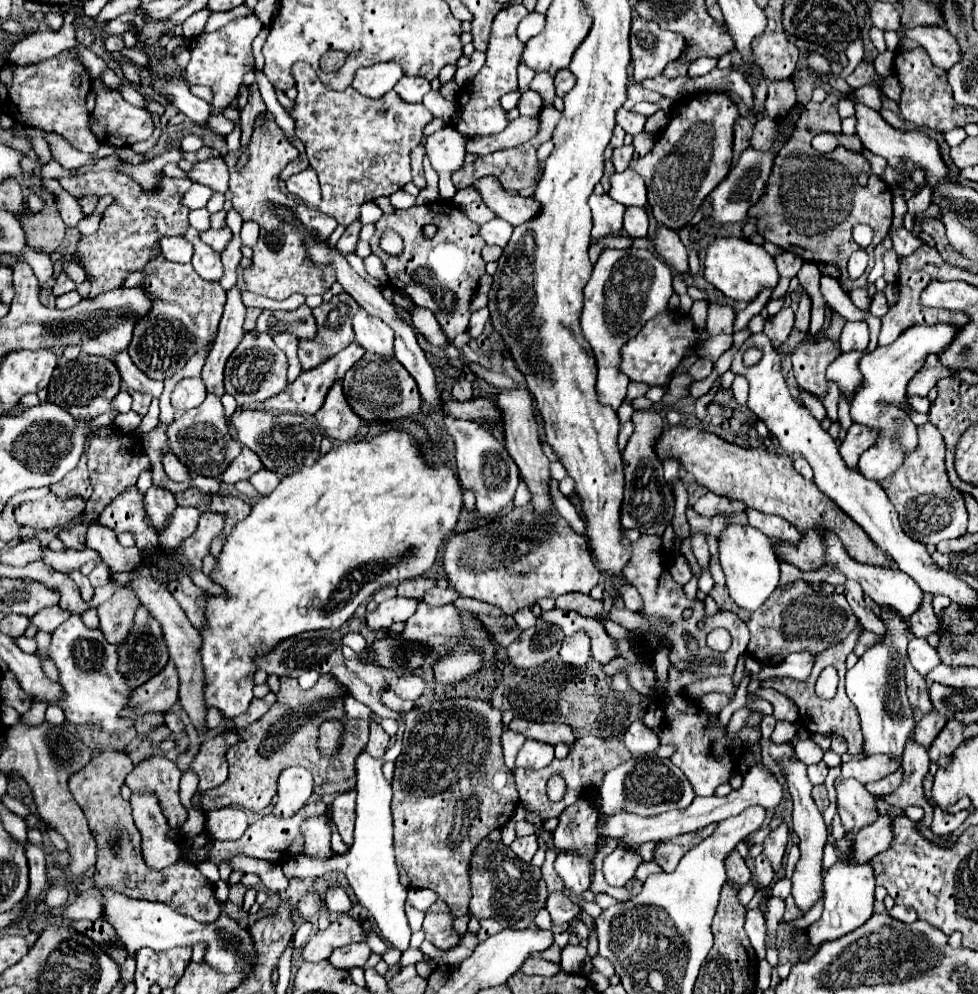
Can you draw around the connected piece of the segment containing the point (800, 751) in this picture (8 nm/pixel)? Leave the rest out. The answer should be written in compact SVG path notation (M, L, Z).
M811 738L800 740L795 747L797 757L807 766L816 764L823 759L823 750Z

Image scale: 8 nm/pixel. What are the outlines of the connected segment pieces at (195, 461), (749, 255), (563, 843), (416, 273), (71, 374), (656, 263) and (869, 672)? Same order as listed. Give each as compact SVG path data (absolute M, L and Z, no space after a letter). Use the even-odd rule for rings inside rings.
M208 394L206 400L196 410L188 410L184 416L176 418L168 426L168 444L172 452L178 456L178 460L186 468L190 468L192 474L202 474L212 478L220 476L240 454L240 444L232 438L228 430L222 402L218 396L212 396L212 394Z
M718 238L706 248L704 258L704 278L712 286L716 286L720 292L724 292L728 298L736 302L750 302L754 300L762 290L776 288L778 284L778 272L774 258L758 244L752 244L744 238Z
M580 798L576 804L568 806L558 820L560 822L554 830L556 848L592 856L596 842L596 822L598 822L594 802L588 798Z
M436 200L430 204L412 206L408 210L396 210L394 214L382 214L382 218L376 222L374 236L370 238L372 254L376 254L386 266L388 284L406 292L416 306L428 308L440 322L448 340L454 340L456 334L468 330L468 306L476 294L480 276L486 272L486 262L480 256L484 246L480 226L468 220L468 216L464 216L464 212L460 212L460 208L448 200ZM426 224L434 224L438 228L434 238L426 238L422 234ZM386 228L402 236L404 252L400 256L390 256L380 250L378 240Z
M80 354L78 360L72 360L56 368L48 384L48 396L56 406L64 408L78 420L92 420L104 412L110 412L110 402L118 394L120 384L122 380L112 360L106 360L102 356Z
M628 248L628 250L604 250L594 264L592 278L588 280L584 288L584 310L582 310L582 332L584 338L590 342L596 362L598 362L598 398L602 404L608 404L610 408L618 410L620 404L626 398L626 386L628 386L628 376L624 376L618 366L620 366L620 348L626 344L628 338L636 336L640 328L654 318L656 314L664 312L668 308L668 300L674 294L672 290L672 272L668 264L664 264L652 250L646 248Z
M882 608L882 620L886 624L888 636L882 644L868 648L860 656L856 666L846 672L846 694L858 708L862 720L864 754L890 754L894 758L900 758L904 744L916 726L904 682L904 658L912 634L908 632L908 624L890 608Z

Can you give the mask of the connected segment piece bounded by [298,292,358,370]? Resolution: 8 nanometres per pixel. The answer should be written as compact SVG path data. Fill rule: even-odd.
M342 292L338 296L332 296L330 302L320 304L312 310L312 316L316 320L316 336L312 340L298 340L298 360L302 364L302 370L312 370L324 360L338 354L342 348L346 348L350 342L354 342L354 330L352 330L352 316L358 312L356 300L352 300L350 294Z

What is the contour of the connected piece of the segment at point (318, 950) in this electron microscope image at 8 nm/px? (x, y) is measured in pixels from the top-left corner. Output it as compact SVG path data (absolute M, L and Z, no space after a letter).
M342 914L326 930L320 930L310 936L306 946L302 948L302 958L306 962L322 962L336 948L342 948L350 942L364 942L364 940L366 934L362 932L362 924L358 924L352 916Z

